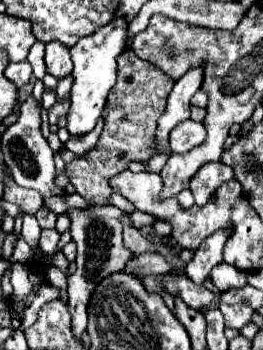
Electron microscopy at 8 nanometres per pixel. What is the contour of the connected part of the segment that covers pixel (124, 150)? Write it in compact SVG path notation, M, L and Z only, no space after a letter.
M125 49L125 53L121 53L121 57L117 59L117 73L119 77L115 85L115 99L107 101L105 127L97 147L83 155L83 159L67 163L65 169L77 193L97 205L107 205L109 195L113 193L113 189L109 187L109 179L113 175L125 171L131 161L149 161L155 155L153 143L157 119L165 111L167 97L173 89L173 81L165 73L161 73L161 69L149 65L143 59L137 59L131 49Z

